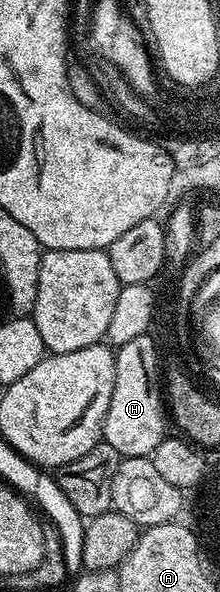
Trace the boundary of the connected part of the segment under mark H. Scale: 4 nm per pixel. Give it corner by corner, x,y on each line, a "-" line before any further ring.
131,339
131,343
120,346
115,356
115,387
111,391
111,403
107,407
105,422
101,428
103,439
115,451
119,451
122,457
147,457
159,447
159,443
165,440
165,417
167,421
167,405
163,400
163,377
157,374
157,353
159,346
148,340

